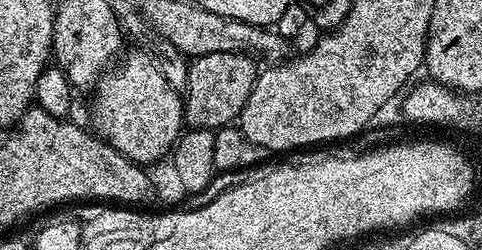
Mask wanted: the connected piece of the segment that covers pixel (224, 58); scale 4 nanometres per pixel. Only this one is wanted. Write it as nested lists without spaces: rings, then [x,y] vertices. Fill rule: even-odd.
[[[212,53],[192,58],[187,89],[183,94],[184,124],[214,131],[232,126],[240,118],[255,87],[258,72],[258,62],[248,53]]]

